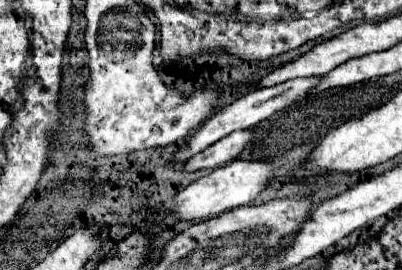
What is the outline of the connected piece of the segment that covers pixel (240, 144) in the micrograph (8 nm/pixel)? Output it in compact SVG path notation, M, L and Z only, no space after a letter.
M251 130L233 132L225 138L221 138L219 142L211 144L209 148L205 148L203 152L195 154L191 160L187 160L183 170L197 172L197 170L215 170L219 166L225 166L231 160L235 160L235 156L251 142L251 138L253 138Z

